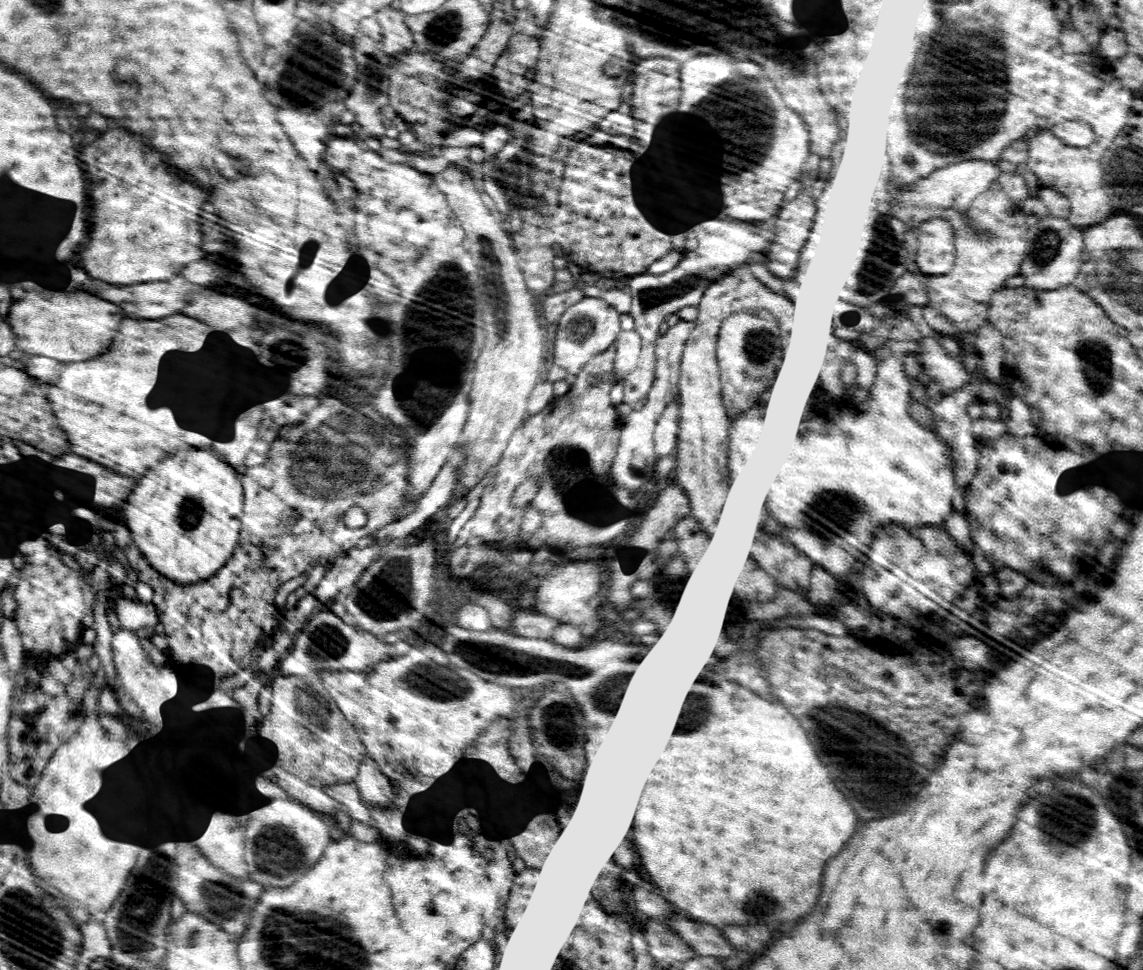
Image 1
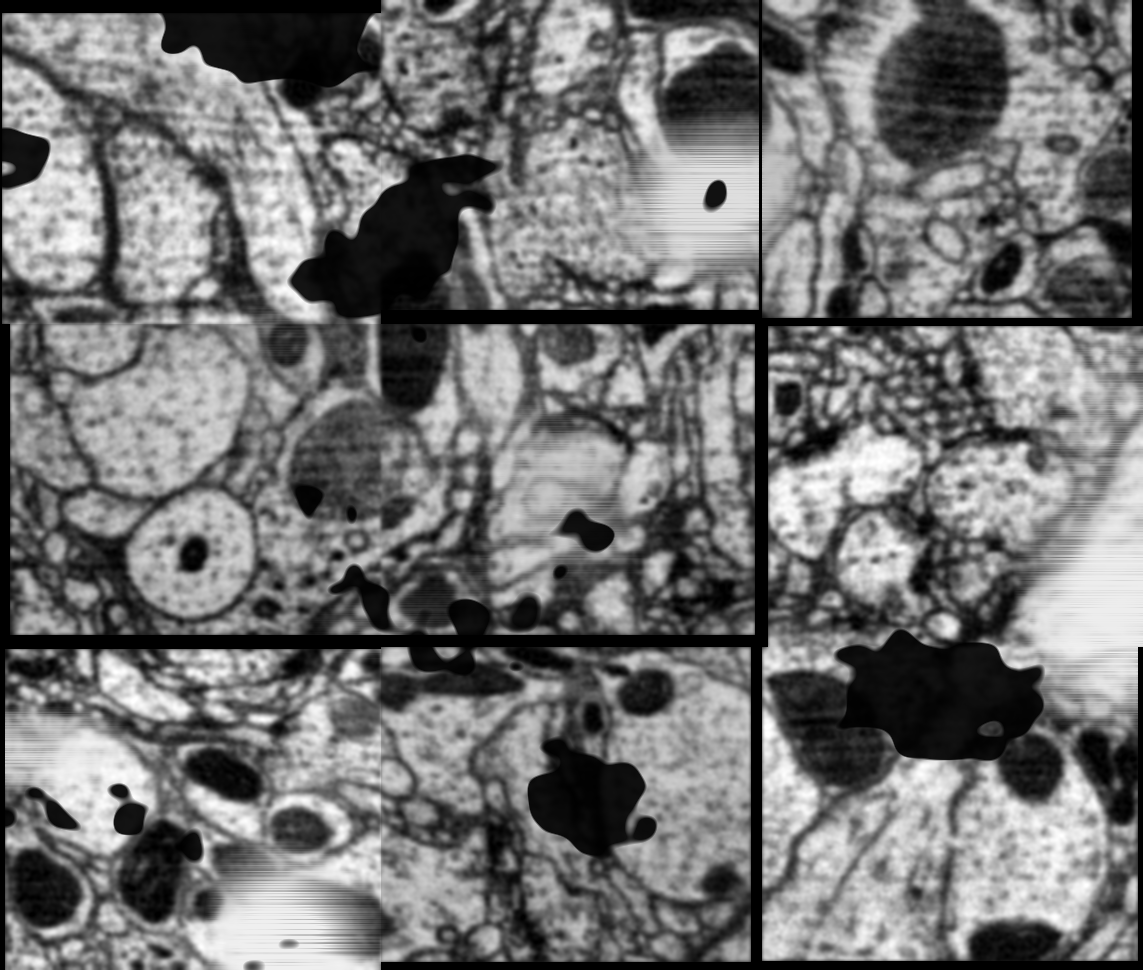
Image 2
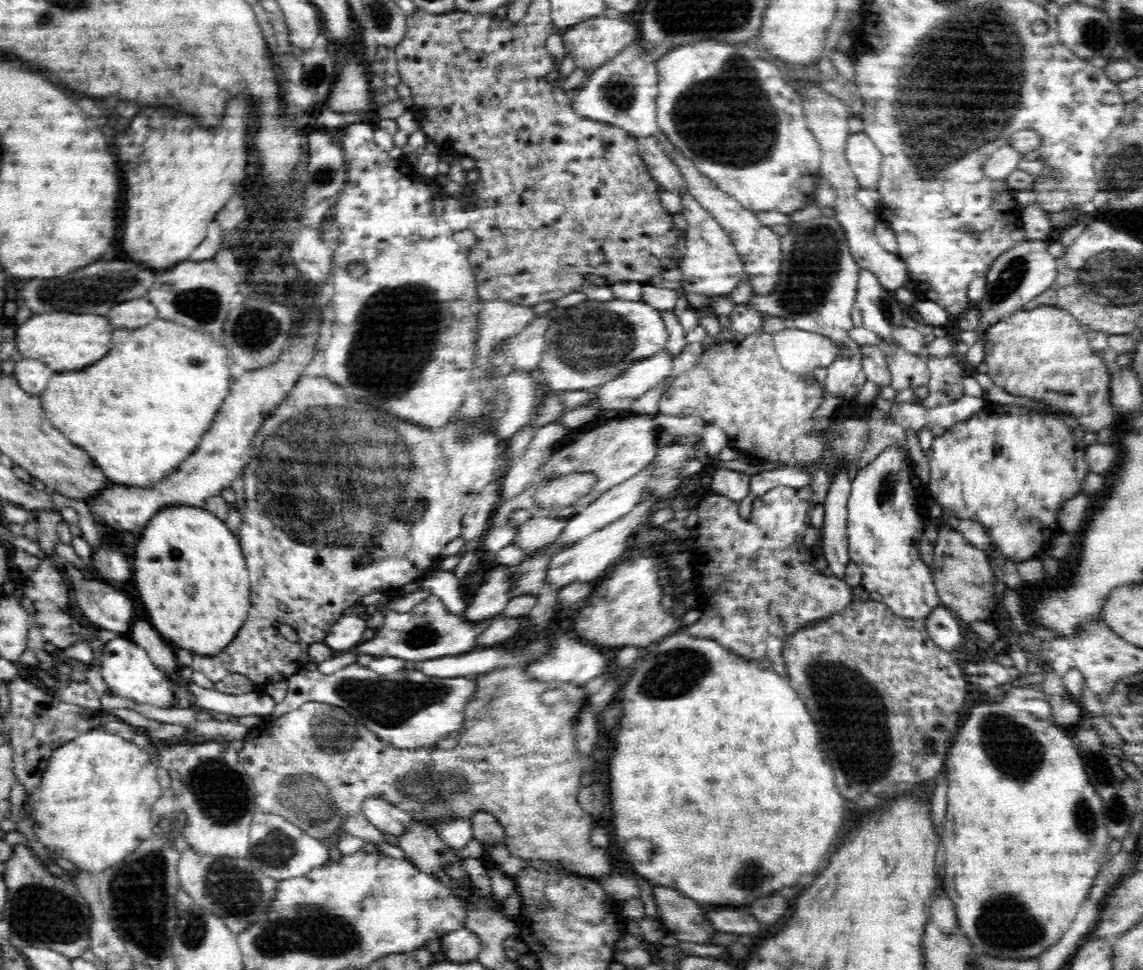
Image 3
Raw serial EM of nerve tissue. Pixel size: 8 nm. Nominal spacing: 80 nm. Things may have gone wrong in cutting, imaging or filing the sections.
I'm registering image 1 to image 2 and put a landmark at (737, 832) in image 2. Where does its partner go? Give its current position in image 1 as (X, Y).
(779, 854)

